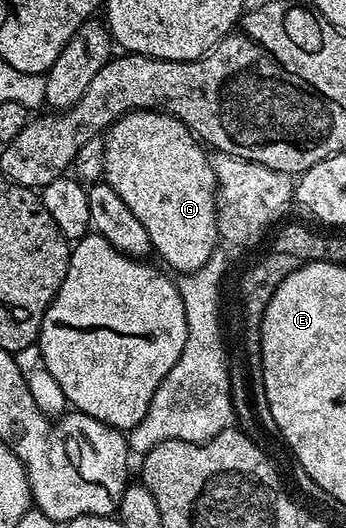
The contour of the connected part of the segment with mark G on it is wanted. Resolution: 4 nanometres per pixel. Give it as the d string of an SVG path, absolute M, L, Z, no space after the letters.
M130 110L129 113L122 114L106 131L103 147L105 156L102 181L108 182L113 192L117 192L121 200L125 200L125 205L133 211L133 216L137 216L137 220L145 224L151 249L156 255L159 253L163 257L162 265L172 266L167 268L176 275L192 274L194 270L204 266L221 242L215 219L217 187L208 151L200 145L191 129L179 118L164 114L161 110Z

